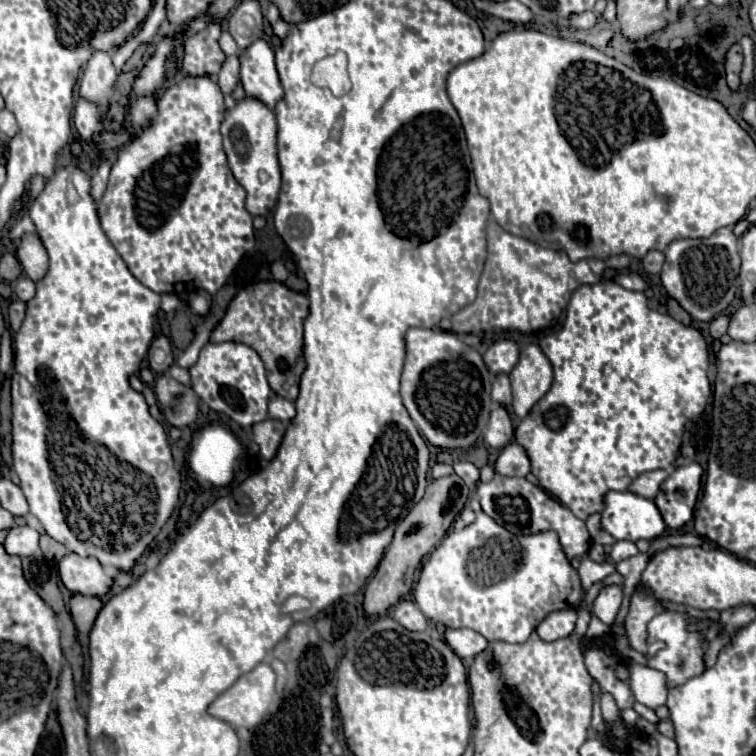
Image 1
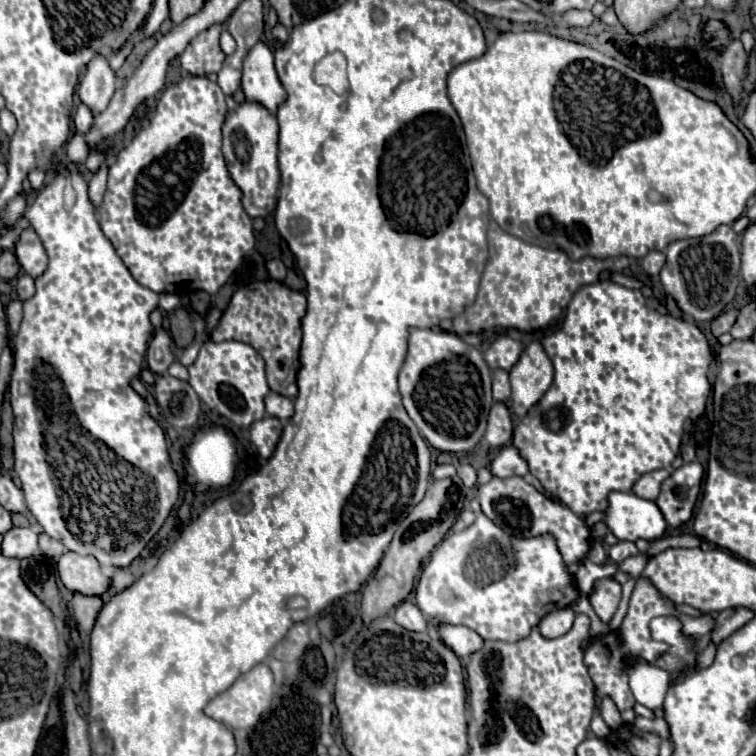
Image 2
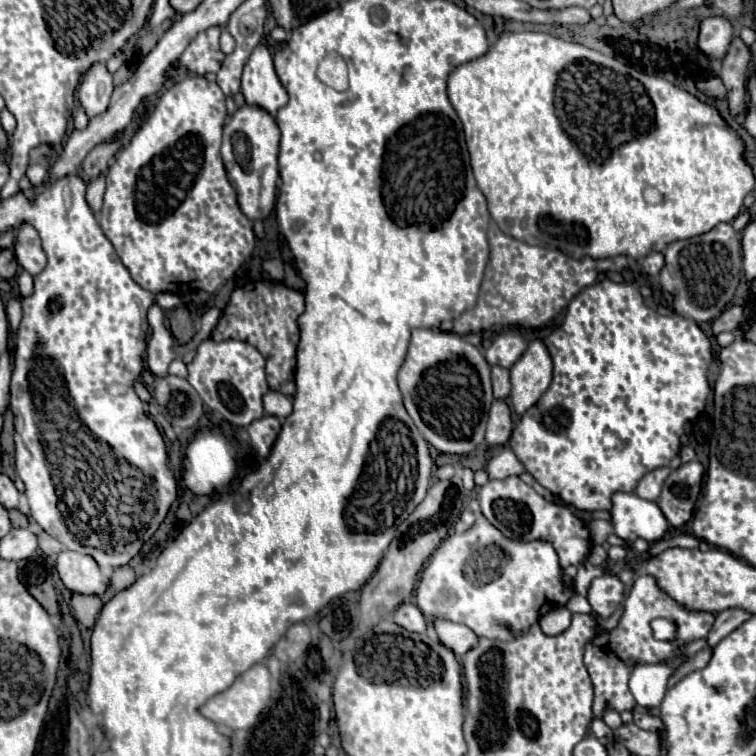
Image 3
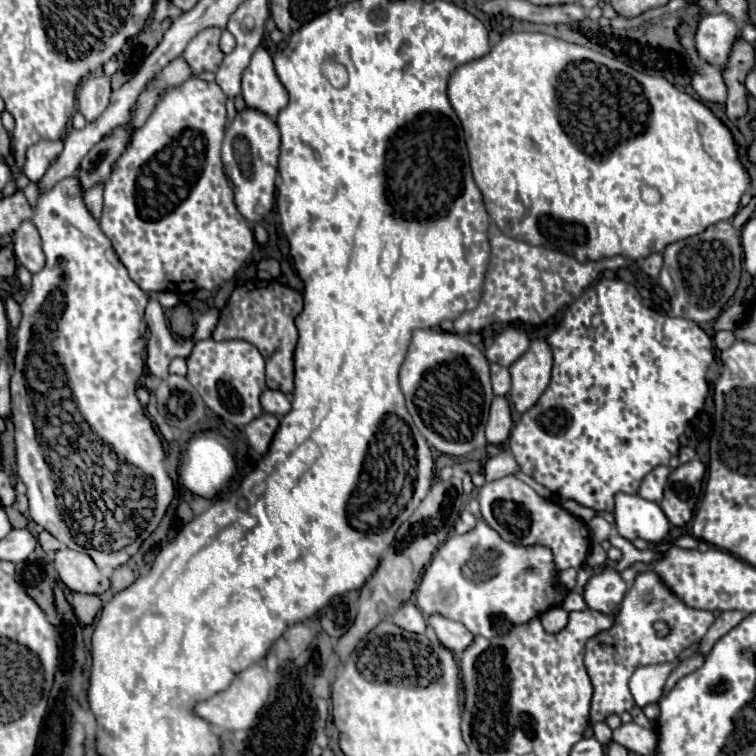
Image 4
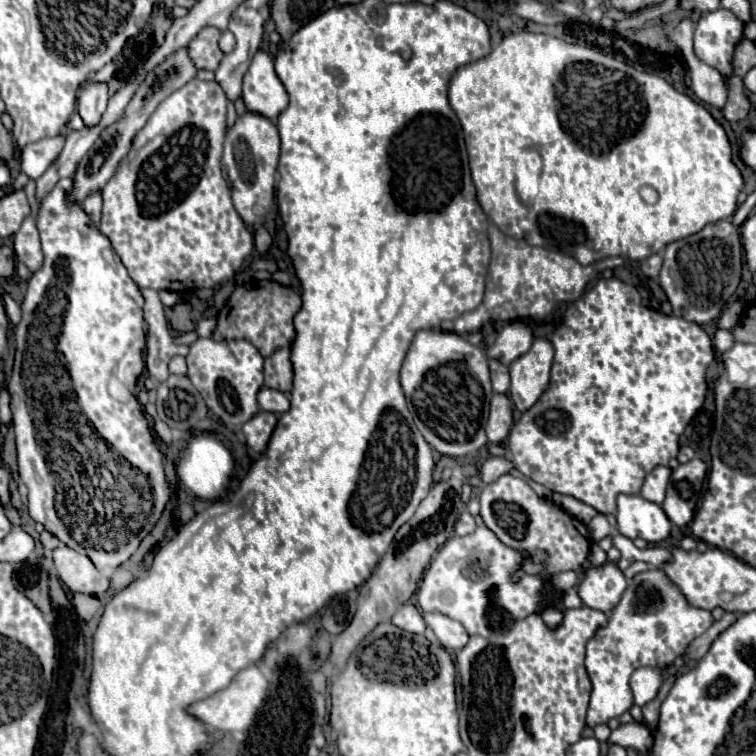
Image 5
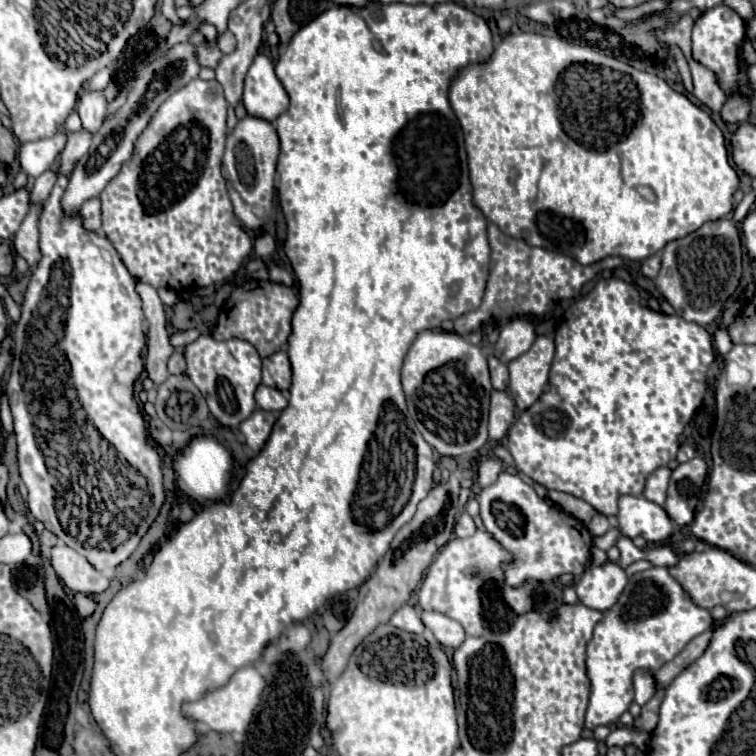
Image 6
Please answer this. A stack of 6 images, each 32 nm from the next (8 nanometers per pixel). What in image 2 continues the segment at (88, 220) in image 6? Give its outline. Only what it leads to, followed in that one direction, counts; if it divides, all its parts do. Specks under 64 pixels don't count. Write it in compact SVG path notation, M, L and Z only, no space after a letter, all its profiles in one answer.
M104 166L104 168L100 168L94 176L92 176L92 180L90 180L90 188L88 188L88 198L90 198L90 202L98 208L100 206L100 202L102 202L102 196L104 196L104 190L106 190L106 172L108 168Z

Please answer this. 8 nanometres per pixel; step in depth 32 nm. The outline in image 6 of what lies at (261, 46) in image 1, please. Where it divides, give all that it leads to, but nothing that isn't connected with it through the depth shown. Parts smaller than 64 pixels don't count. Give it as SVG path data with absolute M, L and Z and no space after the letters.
M258 54L248 70L242 102L248 116L268 122L276 122L278 116L288 110L288 94L276 78L272 62L264 54Z

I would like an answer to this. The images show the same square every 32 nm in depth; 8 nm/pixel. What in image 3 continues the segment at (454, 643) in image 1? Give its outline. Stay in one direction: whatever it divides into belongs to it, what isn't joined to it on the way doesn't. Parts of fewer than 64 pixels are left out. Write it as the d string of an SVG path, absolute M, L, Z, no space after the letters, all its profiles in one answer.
M434 618L432 624L436 628L440 642L446 648L450 648L456 656L464 656L464 652L468 652L468 648L476 646L478 636L470 628L464 628L464 624L456 624L456 622L442 620L442 618Z

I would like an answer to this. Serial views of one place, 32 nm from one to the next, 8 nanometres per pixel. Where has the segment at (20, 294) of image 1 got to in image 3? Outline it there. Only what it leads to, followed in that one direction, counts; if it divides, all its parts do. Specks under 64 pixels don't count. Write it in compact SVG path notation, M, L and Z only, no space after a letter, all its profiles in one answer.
M20 270L20 274L18 274L18 288L20 288L22 296L32 294L32 276L26 270Z

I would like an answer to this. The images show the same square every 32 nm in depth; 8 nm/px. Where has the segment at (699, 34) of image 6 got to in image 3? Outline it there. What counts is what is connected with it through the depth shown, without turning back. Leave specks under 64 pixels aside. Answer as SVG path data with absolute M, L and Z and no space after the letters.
M726 16L704 18L698 32L698 50L710 60L722 60L734 38L734 26Z

